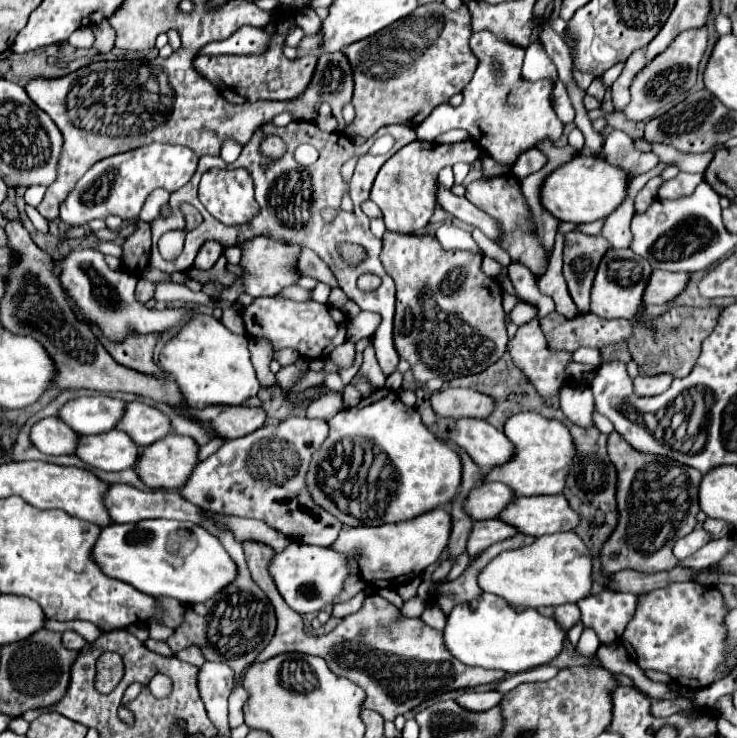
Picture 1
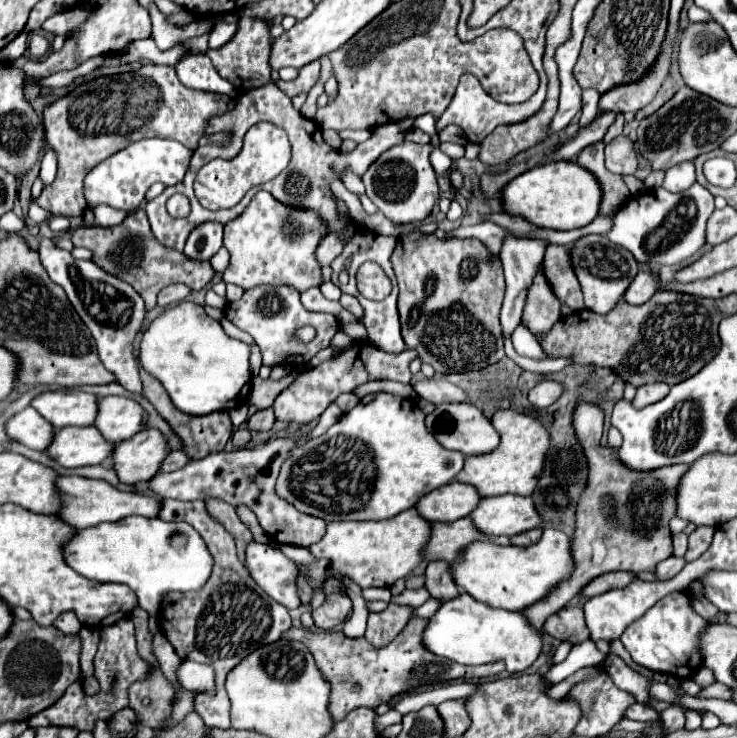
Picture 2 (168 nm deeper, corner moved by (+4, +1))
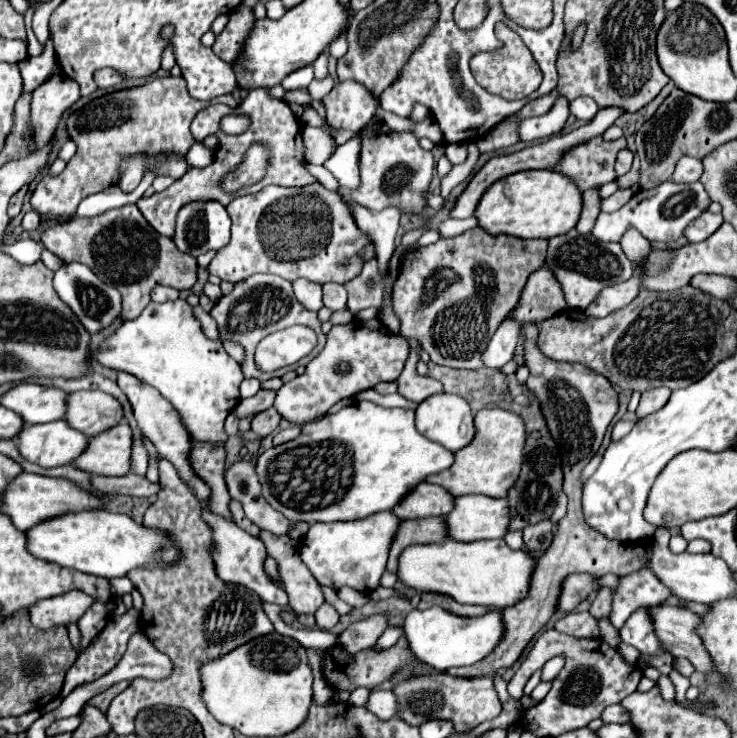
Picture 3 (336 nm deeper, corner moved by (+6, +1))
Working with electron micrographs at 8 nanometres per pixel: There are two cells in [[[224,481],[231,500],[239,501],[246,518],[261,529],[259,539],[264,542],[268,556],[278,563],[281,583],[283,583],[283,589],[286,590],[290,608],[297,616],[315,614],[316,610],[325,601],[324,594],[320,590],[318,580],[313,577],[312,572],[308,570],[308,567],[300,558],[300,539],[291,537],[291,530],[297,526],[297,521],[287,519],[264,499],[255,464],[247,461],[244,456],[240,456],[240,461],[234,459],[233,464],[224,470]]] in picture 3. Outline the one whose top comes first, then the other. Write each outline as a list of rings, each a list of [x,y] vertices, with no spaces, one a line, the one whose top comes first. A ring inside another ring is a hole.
[[[240,456],[240,461],[234,459],[233,464],[224,470],[224,481],[231,500],[239,501],[246,518],[264,532],[270,532],[273,536],[284,536],[291,534],[291,530],[297,526],[297,521],[287,519],[282,513],[273,509],[272,505],[269,505],[268,501],[264,499],[255,464],[247,461],[244,456]]]
[[[263,530],[259,539],[264,542],[268,556],[278,563],[281,583],[286,590],[290,608],[297,616],[315,614],[325,601],[324,594],[320,590],[318,580],[300,558],[300,539],[292,538],[291,534],[273,536]]]

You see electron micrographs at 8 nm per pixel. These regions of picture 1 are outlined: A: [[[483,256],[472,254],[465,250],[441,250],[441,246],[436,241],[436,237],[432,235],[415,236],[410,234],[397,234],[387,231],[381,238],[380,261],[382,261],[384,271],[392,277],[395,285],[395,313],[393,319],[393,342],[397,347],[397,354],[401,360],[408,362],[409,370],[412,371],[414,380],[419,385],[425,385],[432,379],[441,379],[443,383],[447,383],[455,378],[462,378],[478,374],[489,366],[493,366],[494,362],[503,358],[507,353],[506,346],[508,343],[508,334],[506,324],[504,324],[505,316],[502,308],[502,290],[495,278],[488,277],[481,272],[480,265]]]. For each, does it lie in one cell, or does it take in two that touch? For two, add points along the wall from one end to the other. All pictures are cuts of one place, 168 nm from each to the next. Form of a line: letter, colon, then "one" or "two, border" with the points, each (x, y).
A: one

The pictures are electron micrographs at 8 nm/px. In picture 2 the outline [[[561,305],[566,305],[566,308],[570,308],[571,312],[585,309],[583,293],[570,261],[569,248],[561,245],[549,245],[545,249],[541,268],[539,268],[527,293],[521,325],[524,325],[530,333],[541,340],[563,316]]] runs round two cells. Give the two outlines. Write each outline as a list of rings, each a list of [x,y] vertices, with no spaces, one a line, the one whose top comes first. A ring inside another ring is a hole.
[[[547,246],[541,268],[561,305],[566,305],[571,312],[585,309],[583,293],[574,273],[567,246]]]
[[[539,268],[527,293],[521,325],[541,340],[562,316],[561,303],[550,288],[549,281],[546,281],[542,268]]]

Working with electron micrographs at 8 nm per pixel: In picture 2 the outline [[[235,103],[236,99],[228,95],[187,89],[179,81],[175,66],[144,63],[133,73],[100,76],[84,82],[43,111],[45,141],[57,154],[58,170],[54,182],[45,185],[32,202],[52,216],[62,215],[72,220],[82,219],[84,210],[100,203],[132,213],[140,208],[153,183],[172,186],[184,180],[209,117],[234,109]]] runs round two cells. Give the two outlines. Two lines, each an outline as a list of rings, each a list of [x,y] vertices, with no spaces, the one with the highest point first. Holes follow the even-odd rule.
[[[144,63],[133,73],[100,76],[84,82],[43,111],[45,141],[57,154],[58,170],[54,182],[45,185],[32,202],[52,216],[80,220],[89,208],[83,196],[83,181],[91,169],[141,139],[171,139],[195,150],[209,117],[234,109],[235,103],[236,99],[228,95],[187,89],[179,81],[175,66]]]
[[[141,139],[91,169],[83,181],[83,196],[86,197],[88,206],[105,203],[128,214],[132,213],[140,208],[140,203],[144,201],[146,192],[153,183],[162,182],[172,186],[184,180],[194,152],[195,150],[187,149],[182,143],[171,139]]]

